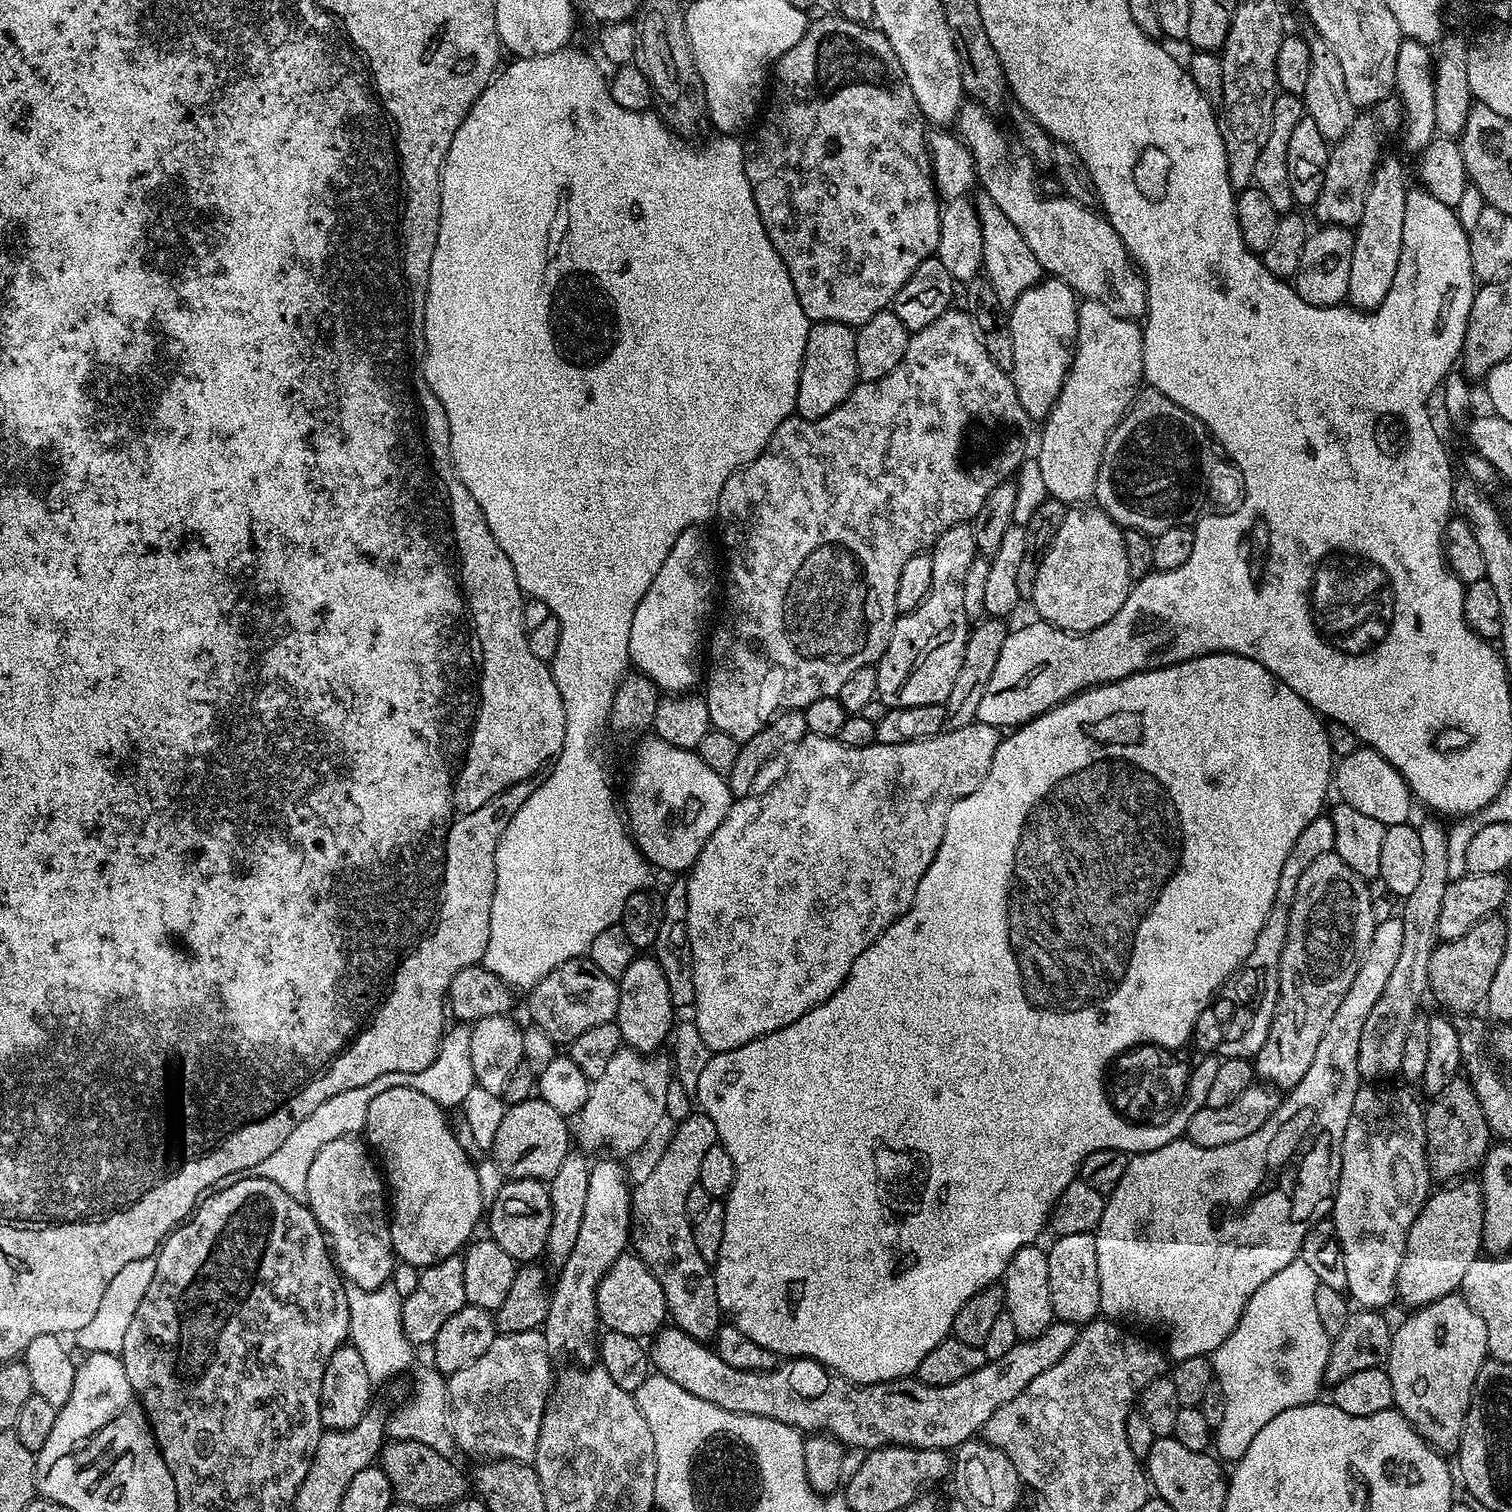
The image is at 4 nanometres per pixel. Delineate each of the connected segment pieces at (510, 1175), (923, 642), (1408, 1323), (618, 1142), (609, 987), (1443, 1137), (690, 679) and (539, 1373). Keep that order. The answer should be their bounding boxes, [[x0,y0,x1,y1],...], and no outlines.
[[490,1098,569,1182],[875,523,977,708],[1386,1294,1489,1454],[574,1046,674,1158],[527,958,619,1046],[1424,1078,1490,1182],[628,527,716,694],[447,1329,554,1462]]

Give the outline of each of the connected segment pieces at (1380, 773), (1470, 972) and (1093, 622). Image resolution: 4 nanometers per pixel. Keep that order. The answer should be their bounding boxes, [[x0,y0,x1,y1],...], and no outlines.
[[1334,746,1414,827],[1428,915,1506,1014],[1030,506,1134,634]]

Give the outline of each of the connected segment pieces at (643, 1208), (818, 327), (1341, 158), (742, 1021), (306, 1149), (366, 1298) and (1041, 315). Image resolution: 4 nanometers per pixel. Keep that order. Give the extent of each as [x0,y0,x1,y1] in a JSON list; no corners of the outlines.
[[630,1114,722,1342],[795,322,856,420],[1314,98,1402,226],[688,722,1002,1054],[251,1088,367,1201],[348,1286,414,1386],[1006,278,1078,422]]

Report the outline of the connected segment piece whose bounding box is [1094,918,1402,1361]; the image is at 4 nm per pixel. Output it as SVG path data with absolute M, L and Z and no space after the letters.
M1399 918L1381 920L1374 930L1374 938L1370 938L1370 946L1358 966L1358 974L1354 974L1354 982L1350 982L1350 990L1334 1018L1330 1018L1330 1026L1326 1026L1326 1034L1322 1034L1322 1042L1318 1042L1318 1050L1314 1053L1314 1062L1310 1062L1310 1070L1302 1074L1302 1082L1298 1086L1287 1089L1288 1096L1279 1101L1270 1114L1270 1118L1254 1134L1246 1134L1246 1138L1238 1138L1238 1142L1230 1142L1226 1146L1203 1148L1193 1140L1181 1138L1170 1142L1166 1146L1158 1146L1158 1150L1150 1150L1133 1155L1126 1166L1126 1174L1122 1174L1122 1182L1114 1186L1114 1190L1107 1193L1102 1210L1102 1218L1098 1222L1094 1233L1098 1246L1098 1290L1100 1291L1100 1310L1107 1319L1113 1322L1128 1320L1149 1320L1152 1324L1169 1324L1168 1348L1166 1352L1173 1361L1208 1356L1230 1338L1234 1326L1242 1318L1246 1310L1246 1302L1254 1298L1254 1290L1267 1282L1273 1274L1278 1274L1282 1266L1290 1266L1290 1262L1298 1259L1302 1238L1306 1238L1306 1230L1314 1226L1319 1220L1325 1219L1332 1210L1332 1198L1336 1195L1336 1179L1340 1177L1340 1151L1342 1138L1346 1134L1346 1122L1350 1122L1350 1114L1354 1106L1354 1094L1362 1086L1362 1077L1358 1070L1358 1042L1362 1039L1362 1026L1366 1026L1366 1018L1378 998L1382 998L1382 990L1394 971L1398 954L1402 951L1402 922Z

